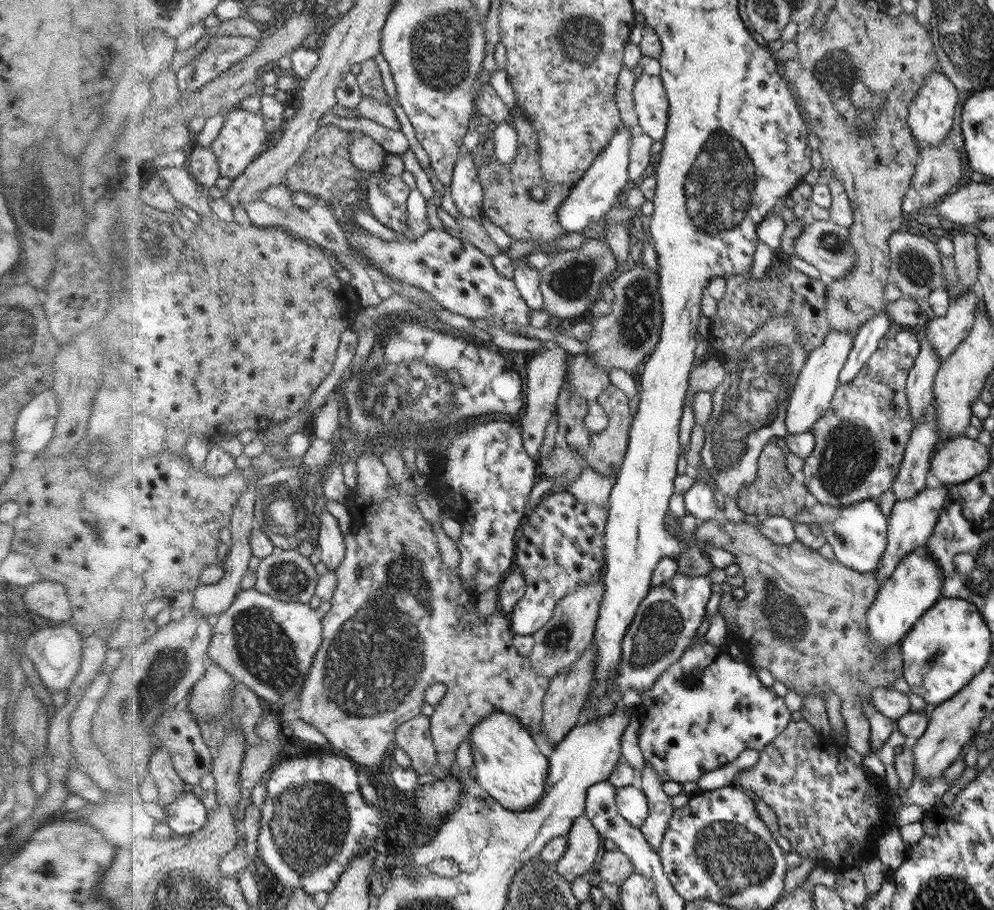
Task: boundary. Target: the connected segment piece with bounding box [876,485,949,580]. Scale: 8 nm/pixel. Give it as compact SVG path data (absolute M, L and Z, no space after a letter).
M941 485L937 488L925 488L916 497L895 502L887 524L887 550L884 553L881 566L877 570L880 572L876 572L876 575L878 573L888 580L894 574L894 569L897 568L897 564L909 552L926 546L926 542L932 536L934 527L938 522L939 514L942 505L945 504L948 491L949 486L946 485Z

